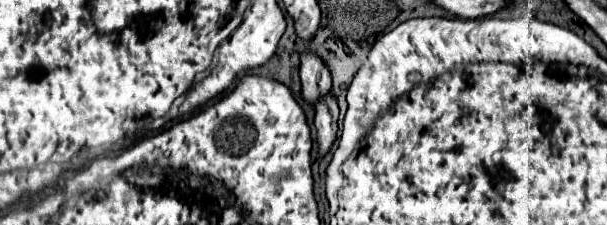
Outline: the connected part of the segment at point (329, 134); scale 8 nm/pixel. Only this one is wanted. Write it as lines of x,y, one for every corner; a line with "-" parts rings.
333,94
321,98
315,106
315,130
317,130
317,144
319,144
319,156
325,156
335,142
337,134
337,116
339,116
339,106

